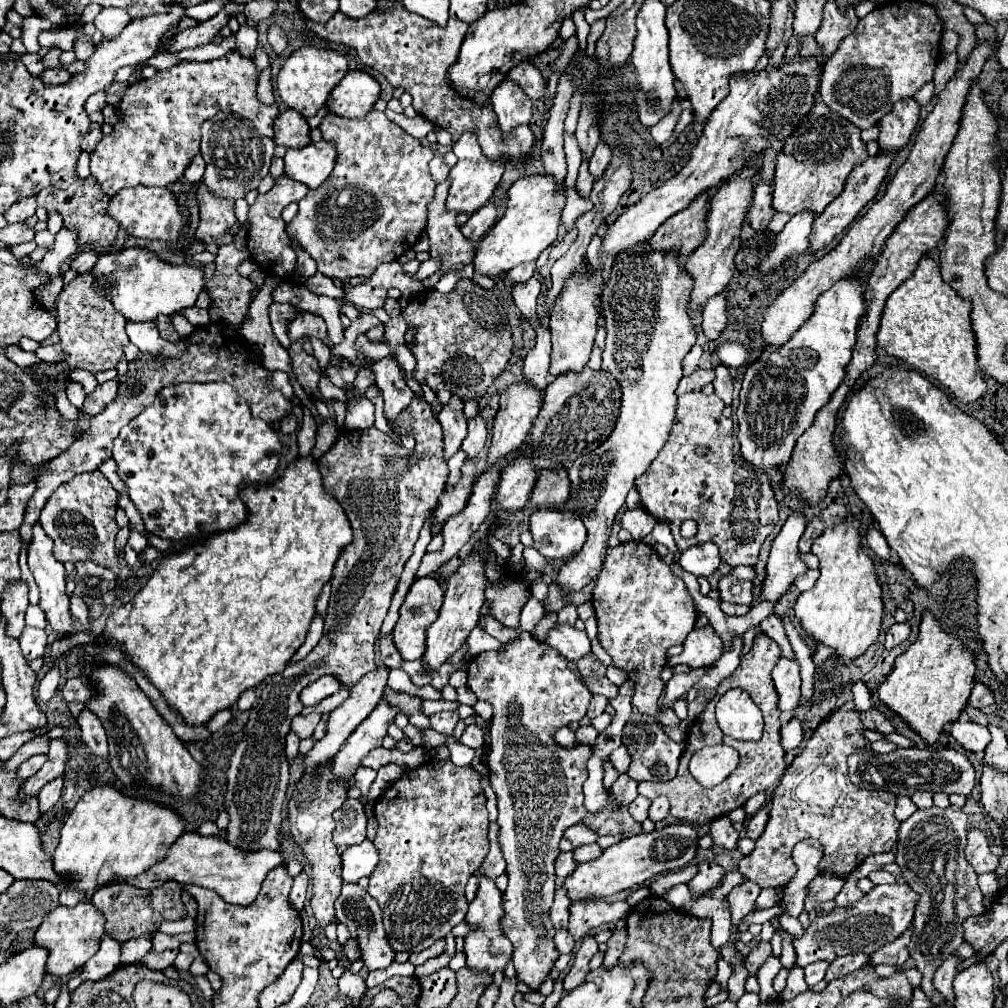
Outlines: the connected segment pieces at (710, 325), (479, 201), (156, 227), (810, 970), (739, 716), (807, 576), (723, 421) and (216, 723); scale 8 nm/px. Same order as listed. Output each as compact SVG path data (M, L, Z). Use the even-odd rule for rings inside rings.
M718 293L708 299L706 307L702 309L702 329L708 339L716 339L720 331L726 327L728 317L726 317L726 293Z
M466 133L462 135L454 147L452 147L454 155L458 157L458 163L452 167L450 171L450 179L452 179L452 187L446 199L446 209L448 211L458 211L458 213L474 213L478 211L482 205L488 203L488 199L492 197L504 167L508 163L508 159L486 159L482 155L482 149L478 145L478 137L474 133Z
M130 187L118 191L118 195L110 199L108 211L130 235L140 239L158 239L176 243L184 227L188 225L188 217L182 215L182 207L178 205L174 193L168 187Z
M816 961L816 963L808 965L808 967L804 969L804 973L806 973L806 983L808 983L808 985L816 985L818 981L822 981L826 969L828 969L828 963L824 963L824 961Z
M730 689L716 703L716 720L724 734L742 741L758 741L763 734L763 715L742 689Z
M808 569L806 573L800 575L794 581L794 585L800 590L800 592L811 589L819 577L818 569Z
M702 391L680 395L666 445L634 485L644 509L654 519L670 523L678 553L710 541L718 545L722 563L730 567L754 565L764 539L778 521L778 505L770 475L736 461L732 419L726 419L722 409L724 403L716 395L704 395ZM698 445L706 445L710 453L698 457L694 453ZM684 519L694 519L698 523L698 535L694 539L684 539L680 535L680 523Z
M222 709L222 711L218 711L218 713L206 723L206 729L208 729L208 731L218 731L218 729L222 729L230 719L232 719L230 709Z

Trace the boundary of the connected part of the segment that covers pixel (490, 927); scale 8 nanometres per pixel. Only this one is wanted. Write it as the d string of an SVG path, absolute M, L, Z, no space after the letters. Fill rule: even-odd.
M480 877L480 887L478 887L478 893L476 893L476 899L470 903L470 911L466 915L466 921L470 925L474 925L474 929L466 935L466 945L464 945L466 965L470 969L488 971L488 973L494 973L496 969L504 971L508 959L512 957L512 943L508 941L508 937L504 937L504 933L500 929L502 915L504 915L502 893L496 889L494 881Z

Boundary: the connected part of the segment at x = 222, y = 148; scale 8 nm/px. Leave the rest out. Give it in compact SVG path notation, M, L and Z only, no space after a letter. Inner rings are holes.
M222 113L202 125L202 149L206 161L206 173L202 183L220 197L226 199L240 199L248 191L256 189L260 179L268 175L270 161L274 155L274 141L260 135L250 119Z

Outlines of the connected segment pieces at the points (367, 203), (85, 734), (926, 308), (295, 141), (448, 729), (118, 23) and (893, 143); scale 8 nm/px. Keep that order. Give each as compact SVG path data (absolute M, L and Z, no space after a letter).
M370 111L362 119L344 119L328 113L320 123L322 137L332 141L338 149L336 167L322 187L308 191L298 203L298 215L286 225L286 235L294 239L316 261L318 271L330 279L372 277L380 263L396 261L404 251L412 249L426 227L426 205L434 195L434 179L428 163L434 157L432 149L422 147L418 139L408 135L402 127L392 123L384 113Z
M84 709L78 715L78 725L82 729L82 739L92 749L92 753L106 759L108 757L108 741L106 741L102 723L98 723L98 717L90 709Z
M926 255L914 275L888 297L878 331L878 347L946 385L962 403L974 403L986 395L986 375L978 367L976 335L970 323L970 303L968 299L958 299L952 287L942 281L938 263Z
M286 109L274 119L274 141L282 147L306 147L310 143L310 127L306 123L306 117L298 115L294 109Z
M442 711L442 713L434 713L430 717L432 729L438 731L440 735L452 735L458 721L460 721L460 715L456 711Z
M102 9L96 17L94 17L94 25L96 29L100 29L104 33L104 37L112 39L116 35L120 35L120 31L132 21L132 17L128 13L124 13L122 9Z
M904 99L894 105L894 109L878 123L880 135L878 135L878 145L880 151L900 151L908 145L916 123L920 117L920 107L914 99Z

